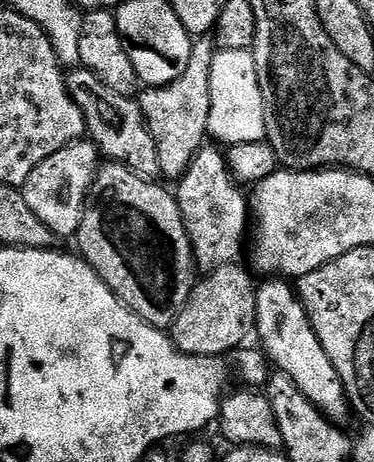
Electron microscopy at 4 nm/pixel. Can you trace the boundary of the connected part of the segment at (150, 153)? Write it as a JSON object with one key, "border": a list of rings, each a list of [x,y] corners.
{"border":[[[75,68],[66,75],[69,96],[81,108],[87,125],[86,137],[94,142],[104,159],[119,162],[128,166],[142,178],[155,180],[160,177],[161,163],[157,160],[157,144],[153,144],[153,136],[149,136],[143,113],[135,98],[117,96],[113,88],[105,88],[93,72]]]}

